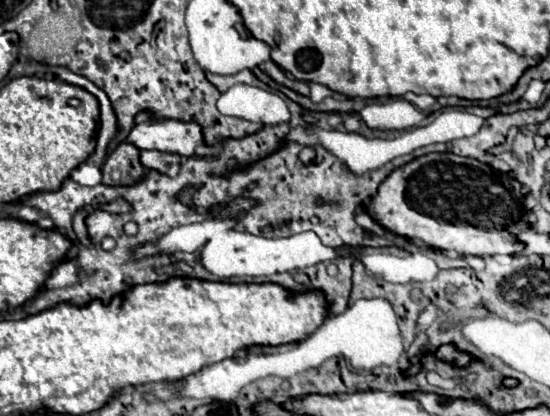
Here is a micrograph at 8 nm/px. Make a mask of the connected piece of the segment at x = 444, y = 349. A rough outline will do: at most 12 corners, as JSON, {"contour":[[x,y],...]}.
{"contour":[[442,344],[430,352],[452,368],[466,368],[476,358],[456,344]]}

